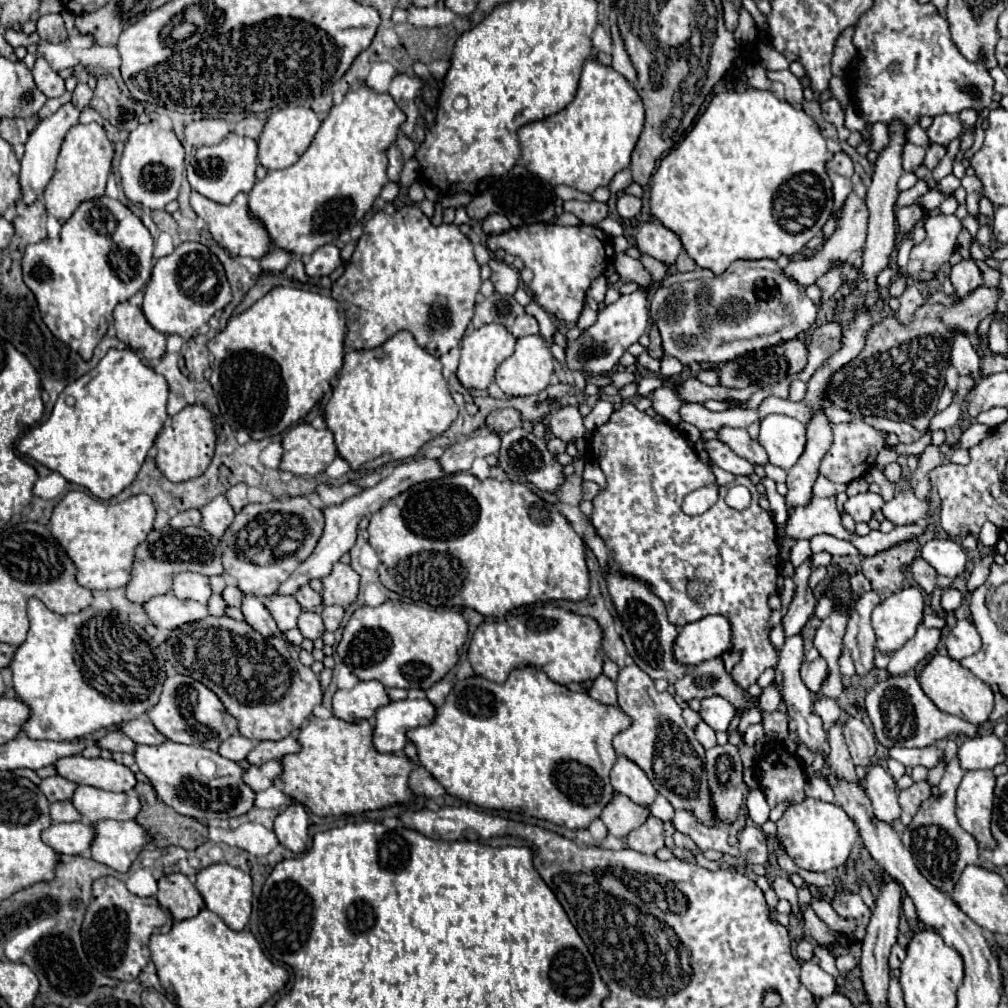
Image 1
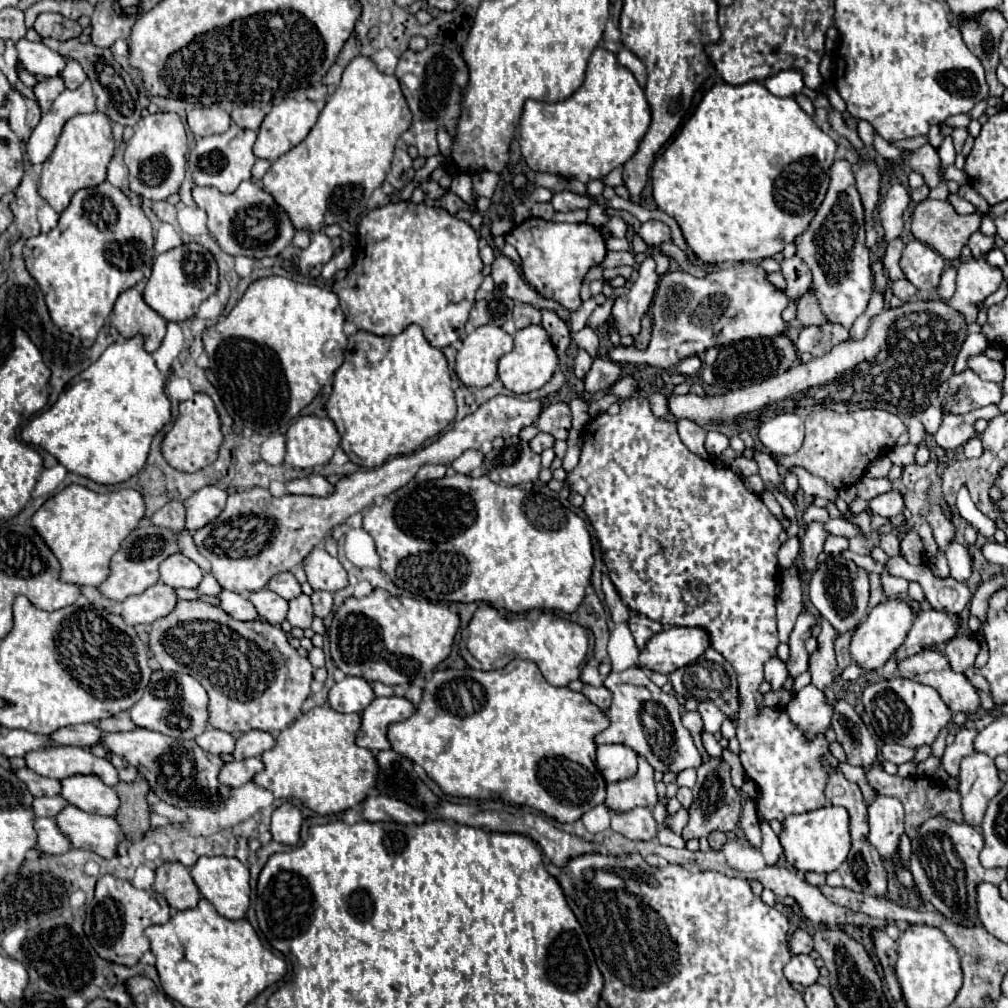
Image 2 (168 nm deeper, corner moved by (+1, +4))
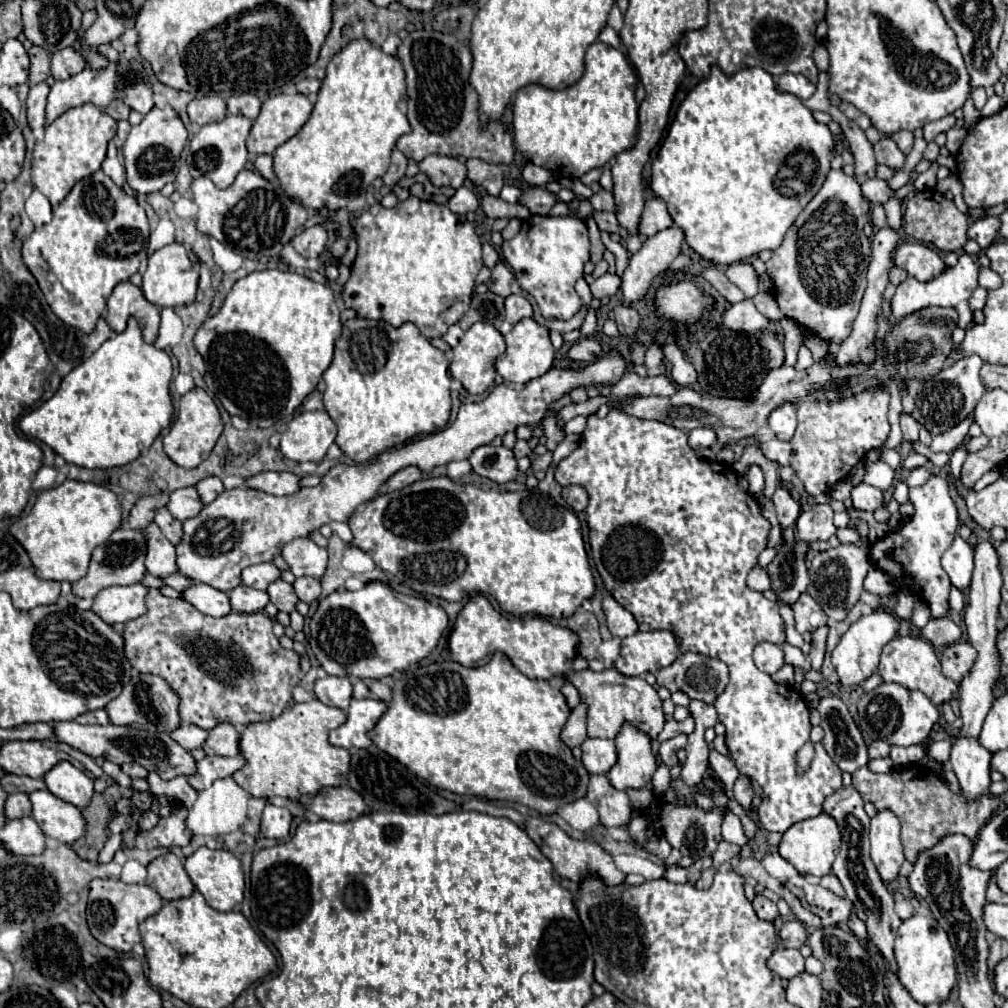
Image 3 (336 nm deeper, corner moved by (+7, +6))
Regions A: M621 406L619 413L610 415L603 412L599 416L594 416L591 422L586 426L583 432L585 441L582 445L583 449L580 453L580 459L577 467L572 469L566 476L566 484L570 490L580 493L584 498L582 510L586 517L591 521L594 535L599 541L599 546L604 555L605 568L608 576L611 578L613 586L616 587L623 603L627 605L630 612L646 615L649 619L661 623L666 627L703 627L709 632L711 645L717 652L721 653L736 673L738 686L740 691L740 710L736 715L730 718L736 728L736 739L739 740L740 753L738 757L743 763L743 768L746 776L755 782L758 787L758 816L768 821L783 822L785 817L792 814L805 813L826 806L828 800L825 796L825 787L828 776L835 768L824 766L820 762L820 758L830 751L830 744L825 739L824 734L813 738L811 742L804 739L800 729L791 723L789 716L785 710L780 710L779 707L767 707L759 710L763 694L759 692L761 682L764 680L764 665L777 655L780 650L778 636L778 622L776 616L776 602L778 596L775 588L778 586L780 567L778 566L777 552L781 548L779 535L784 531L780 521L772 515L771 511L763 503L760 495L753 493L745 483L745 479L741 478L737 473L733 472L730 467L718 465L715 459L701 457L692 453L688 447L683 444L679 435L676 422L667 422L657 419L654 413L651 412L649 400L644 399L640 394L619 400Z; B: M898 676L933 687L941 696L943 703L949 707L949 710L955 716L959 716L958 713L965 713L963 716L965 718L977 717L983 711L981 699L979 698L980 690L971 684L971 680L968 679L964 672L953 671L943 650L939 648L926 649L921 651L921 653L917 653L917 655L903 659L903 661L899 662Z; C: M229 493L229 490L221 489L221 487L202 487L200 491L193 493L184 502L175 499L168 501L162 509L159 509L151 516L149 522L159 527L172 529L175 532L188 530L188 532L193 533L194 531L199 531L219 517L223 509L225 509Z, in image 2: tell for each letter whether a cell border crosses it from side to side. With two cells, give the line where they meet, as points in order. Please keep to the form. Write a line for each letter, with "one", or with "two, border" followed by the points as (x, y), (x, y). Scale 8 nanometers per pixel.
A: one
B: one
C: two, border (184, 502), (185, 516), (186, 529)

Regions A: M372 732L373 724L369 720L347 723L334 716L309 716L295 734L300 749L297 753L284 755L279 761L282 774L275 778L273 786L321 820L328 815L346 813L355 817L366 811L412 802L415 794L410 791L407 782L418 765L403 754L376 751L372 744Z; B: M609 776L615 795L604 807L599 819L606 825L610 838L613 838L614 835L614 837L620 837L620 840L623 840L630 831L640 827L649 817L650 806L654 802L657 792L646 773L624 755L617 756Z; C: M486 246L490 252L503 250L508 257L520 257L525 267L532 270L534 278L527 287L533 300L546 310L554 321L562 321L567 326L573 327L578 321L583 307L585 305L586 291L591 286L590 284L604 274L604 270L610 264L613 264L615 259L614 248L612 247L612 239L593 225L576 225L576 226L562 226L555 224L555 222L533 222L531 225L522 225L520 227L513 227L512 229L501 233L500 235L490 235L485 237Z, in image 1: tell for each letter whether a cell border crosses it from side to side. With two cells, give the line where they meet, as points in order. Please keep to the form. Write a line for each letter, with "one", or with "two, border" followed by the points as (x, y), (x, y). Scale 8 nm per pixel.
A: one
B: two, border (615, 792), (626, 794), (635, 802), (649, 806)
C: one

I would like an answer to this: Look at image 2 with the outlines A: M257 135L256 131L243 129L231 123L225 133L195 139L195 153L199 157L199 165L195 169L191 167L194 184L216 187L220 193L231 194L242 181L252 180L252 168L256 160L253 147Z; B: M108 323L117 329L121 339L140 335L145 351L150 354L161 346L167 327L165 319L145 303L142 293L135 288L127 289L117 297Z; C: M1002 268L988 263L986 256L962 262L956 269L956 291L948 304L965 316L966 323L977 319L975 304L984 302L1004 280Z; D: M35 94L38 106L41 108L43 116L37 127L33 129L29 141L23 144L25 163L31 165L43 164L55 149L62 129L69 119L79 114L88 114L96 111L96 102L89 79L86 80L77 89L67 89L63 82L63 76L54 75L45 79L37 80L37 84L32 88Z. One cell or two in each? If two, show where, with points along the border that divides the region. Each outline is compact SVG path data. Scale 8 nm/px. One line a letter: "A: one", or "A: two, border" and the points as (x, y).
A: one
B: one
C: one
D: two, border (65, 87), (52, 101), (43, 113)

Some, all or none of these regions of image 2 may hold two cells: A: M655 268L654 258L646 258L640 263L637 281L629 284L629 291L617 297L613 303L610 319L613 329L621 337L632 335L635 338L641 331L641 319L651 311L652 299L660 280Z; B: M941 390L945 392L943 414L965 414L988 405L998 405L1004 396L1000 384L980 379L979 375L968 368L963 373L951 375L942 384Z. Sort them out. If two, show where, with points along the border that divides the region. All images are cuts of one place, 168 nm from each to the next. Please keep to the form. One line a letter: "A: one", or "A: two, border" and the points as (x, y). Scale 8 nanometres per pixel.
A: one
B: one

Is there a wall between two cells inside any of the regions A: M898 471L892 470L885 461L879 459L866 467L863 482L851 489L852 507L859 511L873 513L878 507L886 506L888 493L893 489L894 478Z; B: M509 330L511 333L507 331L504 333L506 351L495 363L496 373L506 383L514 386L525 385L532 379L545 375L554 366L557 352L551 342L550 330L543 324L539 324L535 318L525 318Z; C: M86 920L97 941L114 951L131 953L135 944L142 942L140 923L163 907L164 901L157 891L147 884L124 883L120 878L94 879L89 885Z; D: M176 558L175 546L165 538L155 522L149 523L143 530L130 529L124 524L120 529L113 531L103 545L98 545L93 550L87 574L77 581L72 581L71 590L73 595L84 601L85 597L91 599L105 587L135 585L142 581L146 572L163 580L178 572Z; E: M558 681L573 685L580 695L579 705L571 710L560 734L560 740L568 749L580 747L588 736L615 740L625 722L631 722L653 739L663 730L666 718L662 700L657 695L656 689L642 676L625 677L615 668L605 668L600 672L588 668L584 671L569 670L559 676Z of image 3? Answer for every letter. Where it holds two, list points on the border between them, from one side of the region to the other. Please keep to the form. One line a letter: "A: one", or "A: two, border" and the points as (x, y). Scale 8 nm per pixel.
A: two, border (862, 482), (871, 484), (887, 493)
B: one
C: one
D: two, border (142, 530), (146, 540), (144, 558), (146, 571)
E: two, border (580, 702), (586, 706), (585, 729), (588, 735)

